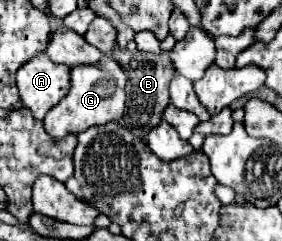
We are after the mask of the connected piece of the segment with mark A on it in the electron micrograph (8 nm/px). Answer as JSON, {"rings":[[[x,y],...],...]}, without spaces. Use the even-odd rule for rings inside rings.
{"rings":[[[47,54],[35,56],[17,72],[17,88],[23,104],[33,112],[37,120],[67,96],[71,86],[71,68],[55,64]]]}

